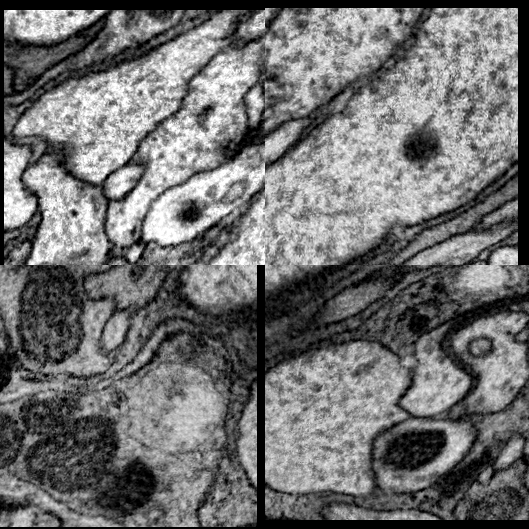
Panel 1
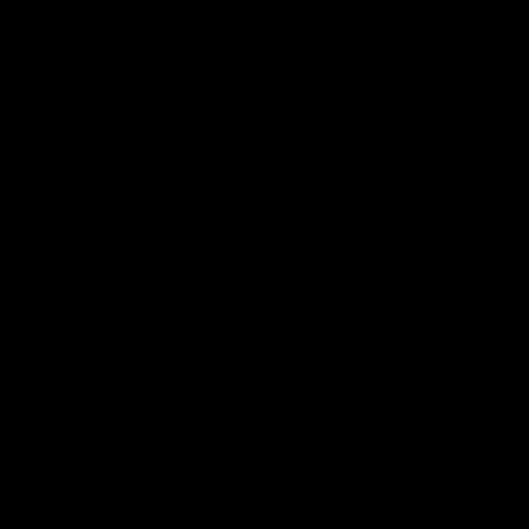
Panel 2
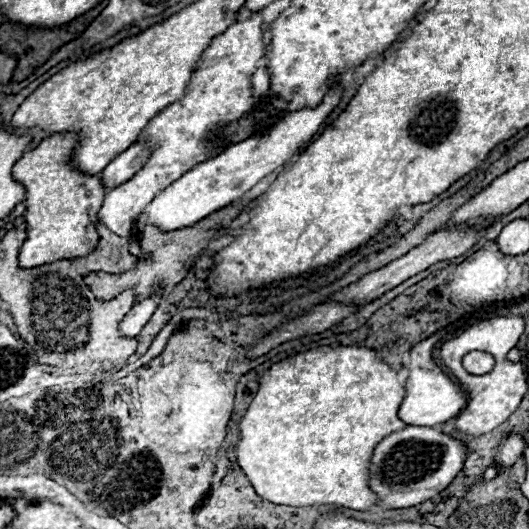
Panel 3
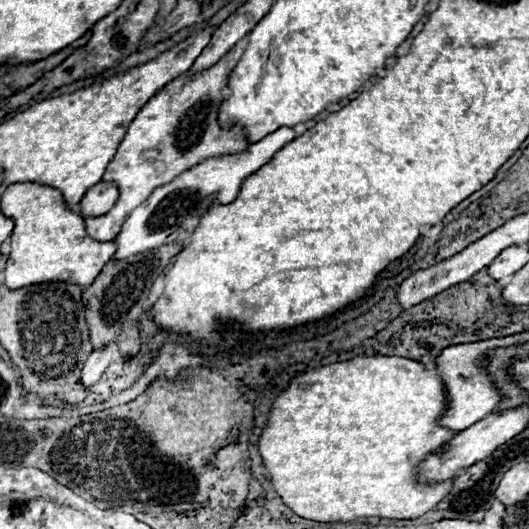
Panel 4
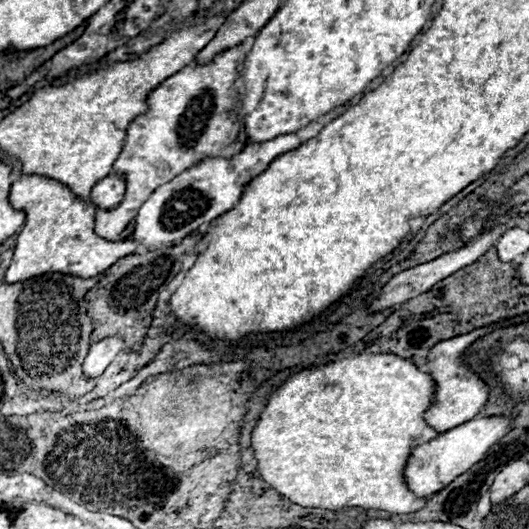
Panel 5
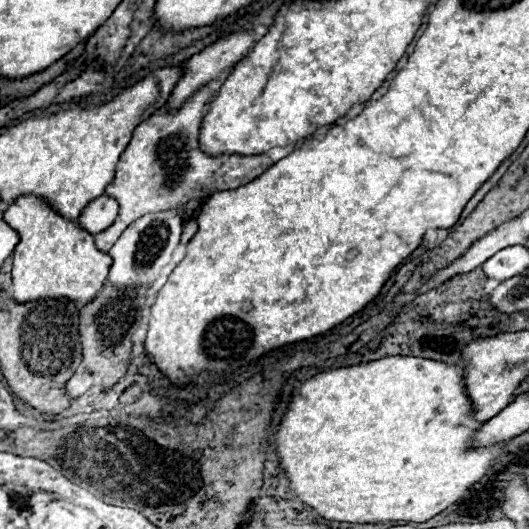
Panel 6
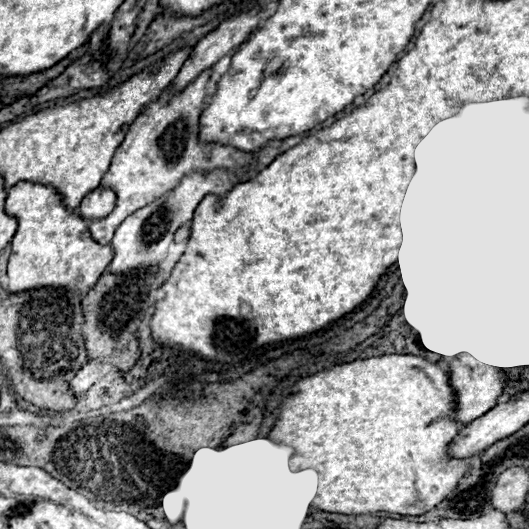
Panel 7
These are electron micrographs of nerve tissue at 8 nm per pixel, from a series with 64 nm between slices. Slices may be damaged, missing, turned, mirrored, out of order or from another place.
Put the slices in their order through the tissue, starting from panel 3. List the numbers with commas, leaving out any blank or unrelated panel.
3, 1, 5, 4, 7, 6

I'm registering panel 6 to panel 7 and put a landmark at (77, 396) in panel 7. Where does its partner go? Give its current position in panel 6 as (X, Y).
(78, 393)

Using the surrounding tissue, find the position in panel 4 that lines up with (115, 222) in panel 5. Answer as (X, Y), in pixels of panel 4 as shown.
(108, 220)

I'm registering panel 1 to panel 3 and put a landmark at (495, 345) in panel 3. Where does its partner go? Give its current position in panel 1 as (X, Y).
(497, 330)

